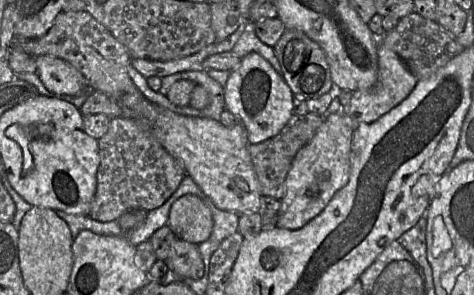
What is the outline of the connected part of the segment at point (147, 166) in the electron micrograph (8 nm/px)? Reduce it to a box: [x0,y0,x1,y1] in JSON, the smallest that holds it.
[89,117,186,222]

